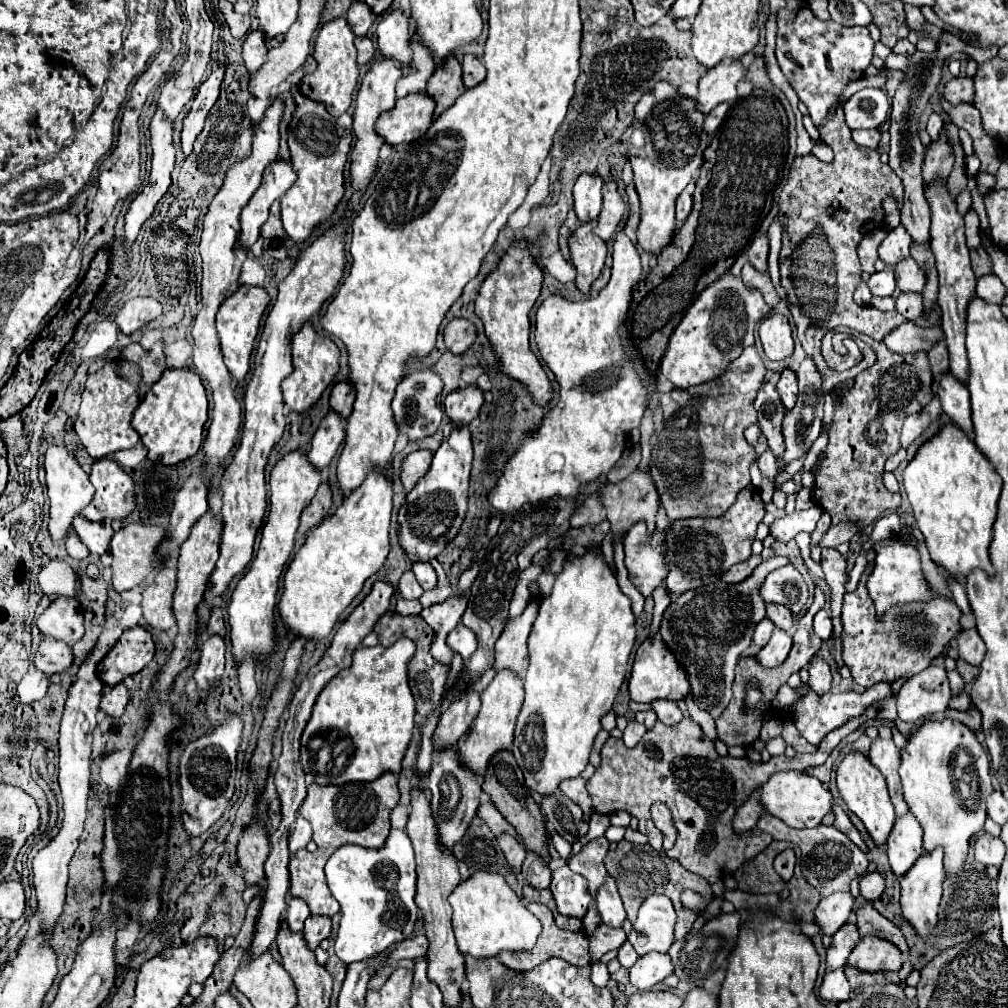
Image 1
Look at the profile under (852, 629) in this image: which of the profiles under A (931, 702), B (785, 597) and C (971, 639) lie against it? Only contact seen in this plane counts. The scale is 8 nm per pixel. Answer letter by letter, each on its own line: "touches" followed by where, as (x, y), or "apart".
A: touches (919, 671)
B: apart
C: touches (956, 636)

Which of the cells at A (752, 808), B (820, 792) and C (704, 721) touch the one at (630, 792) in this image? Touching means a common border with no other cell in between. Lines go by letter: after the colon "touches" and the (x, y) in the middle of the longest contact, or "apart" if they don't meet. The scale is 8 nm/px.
A: touches (733, 819)
B: touches (774, 774)
C: touches (701, 729)

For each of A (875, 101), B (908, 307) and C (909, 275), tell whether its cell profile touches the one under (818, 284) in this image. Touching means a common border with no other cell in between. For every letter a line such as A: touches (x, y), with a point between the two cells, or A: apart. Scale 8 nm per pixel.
A: touches (845, 119)
B: touches (901, 313)
C: apart

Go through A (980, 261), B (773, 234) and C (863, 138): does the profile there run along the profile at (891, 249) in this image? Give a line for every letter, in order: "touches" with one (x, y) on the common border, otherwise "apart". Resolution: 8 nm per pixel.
A: apart
B: apart
C: apart

